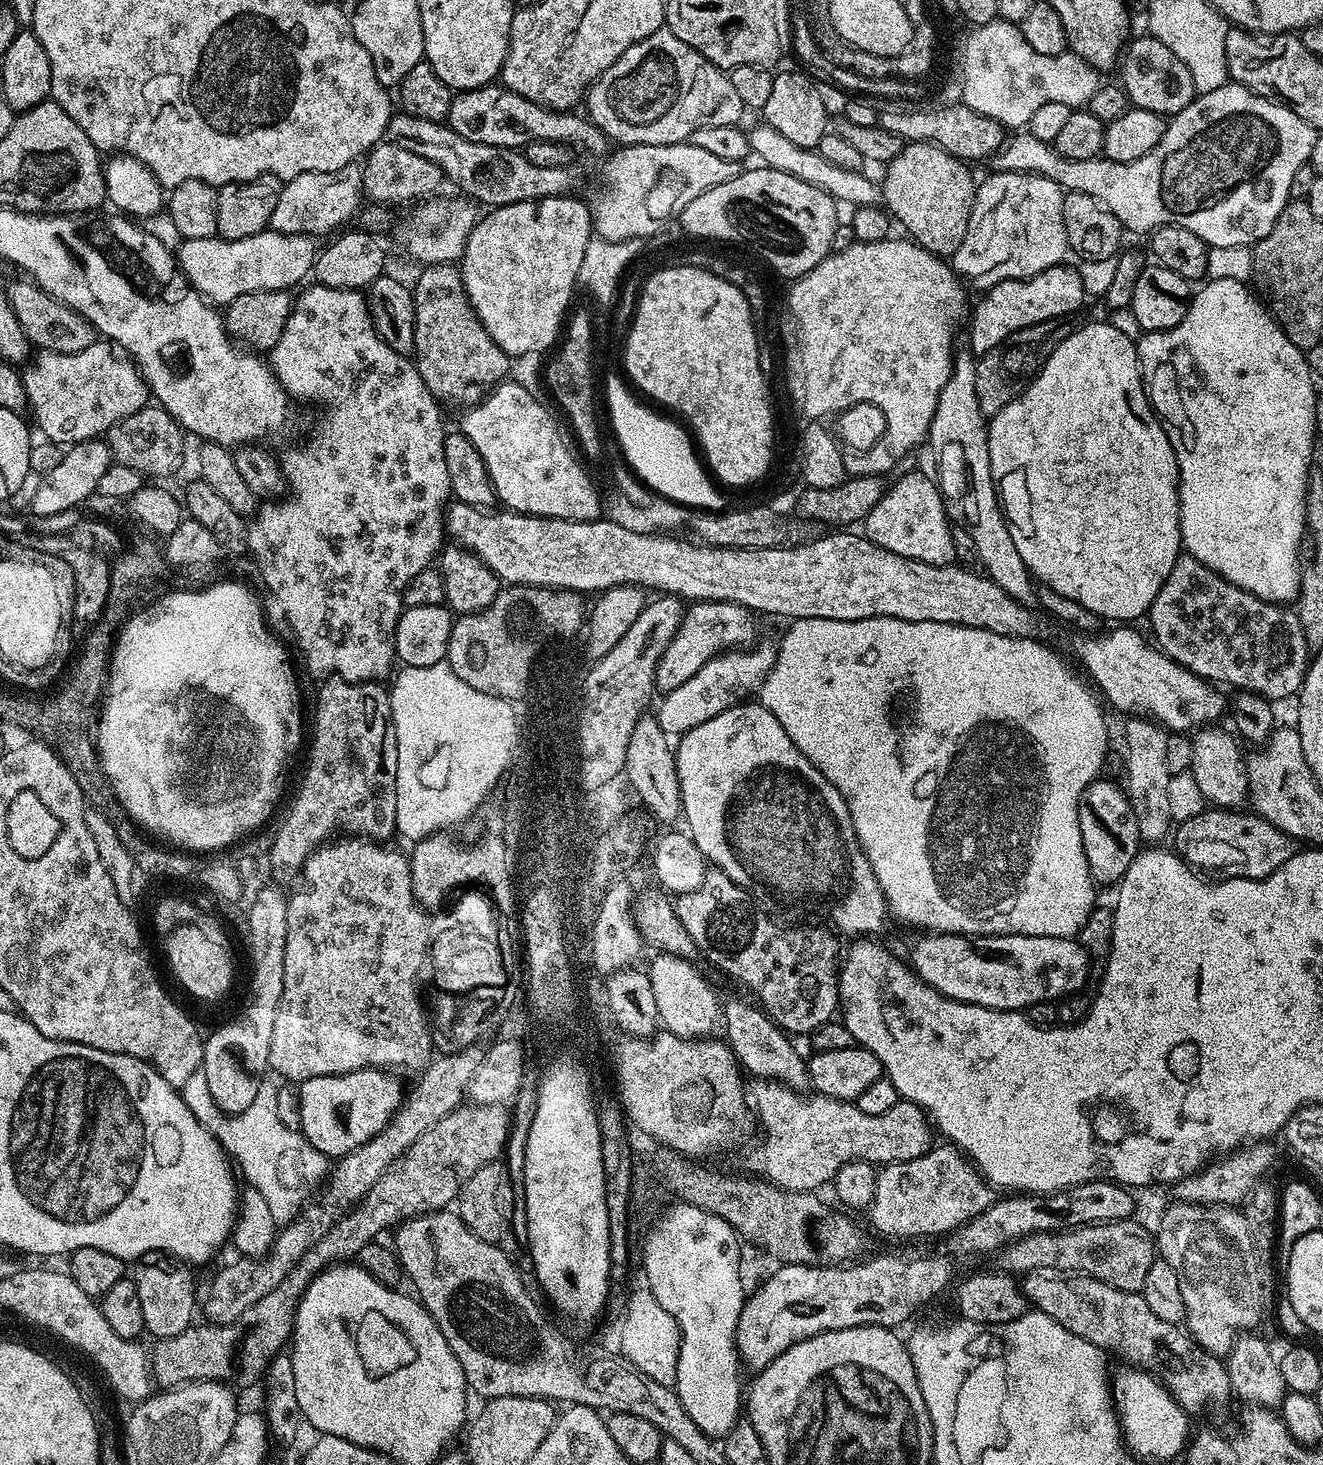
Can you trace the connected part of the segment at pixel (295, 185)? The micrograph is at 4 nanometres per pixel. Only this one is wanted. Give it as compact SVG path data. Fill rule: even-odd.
M359 163L342 166L342 170L298 174L298 178L287 181L280 189L272 215L271 231L323 237L323 232L331 233L342 226L339 224L350 219L352 215L352 219L357 215L363 190L364 174Z

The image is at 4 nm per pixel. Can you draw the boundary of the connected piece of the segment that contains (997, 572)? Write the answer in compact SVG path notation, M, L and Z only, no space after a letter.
M968 350L964 352L957 351L955 353L952 362L952 373L946 378L946 386L942 386L942 394L938 394L938 406L934 410L934 418L930 422L930 430L928 431L927 443L933 444L936 447L936 472L934 471L935 479L938 481L938 487L940 490L940 497L944 499L944 508L948 511L949 521L953 525L964 528L970 533L970 538L974 538L978 549L978 558L982 565L983 571L994 582L998 582L998 586L1002 586L1002 590L1006 590L1006 594L1010 594L1012 598L1023 604L1032 606L1037 603L1037 585L1034 583L1034 577L1031 572L1028 571L1026 562L1022 562L1022 554L1018 554L1018 546L1014 546L1014 538L1010 538L1010 530L1008 529L1008 523L1004 521L1004 510L1000 507L1000 497L996 494L996 483L992 477L992 471L990 470L990 446L988 445L988 420L982 414L980 409L980 403L978 402L978 386L974 382L976 377L976 360L973 353Z

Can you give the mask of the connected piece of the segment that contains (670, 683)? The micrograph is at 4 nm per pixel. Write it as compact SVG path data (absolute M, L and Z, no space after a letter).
M701 600L693 603L685 611L680 629L676 631L674 638L666 646L666 650L658 662L656 688L661 693L678 690L678 686L682 686L682 682L694 678L694 674L698 674L698 670L702 670L702 666L706 666L706 662L710 662L720 653L747 649L757 639L757 637L755 638L756 620L757 617L748 609L725 600Z

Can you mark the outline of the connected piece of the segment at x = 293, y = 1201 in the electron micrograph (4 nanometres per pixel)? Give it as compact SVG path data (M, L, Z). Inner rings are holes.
M199 1070L186 1078L182 1095L184 1107L192 1119L199 1122L201 1128L207 1128L224 1145L235 1167L244 1171L250 1187L262 1194L274 1222L283 1226L299 1216L301 1208L309 1203L310 1197L317 1191L316 1183L319 1180L321 1183L330 1171L330 1160L314 1150L314 1146L310 1146L303 1132L287 1129L279 1121L275 1097L277 1089L276 1084L261 1083L258 1094L254 1094L254 1102L250 1102L246 1110L235 1113L231 1118L216 1107L206 1086L204 1071Z

